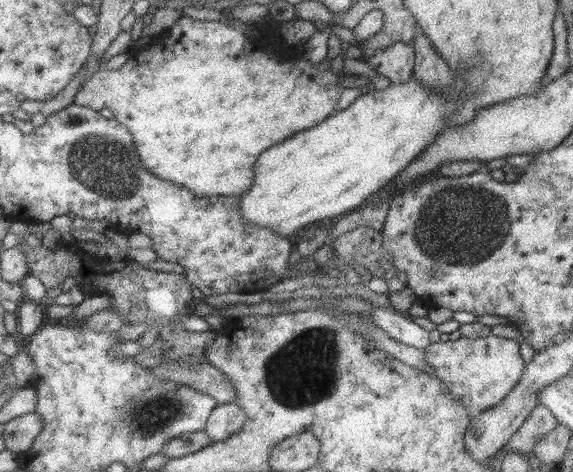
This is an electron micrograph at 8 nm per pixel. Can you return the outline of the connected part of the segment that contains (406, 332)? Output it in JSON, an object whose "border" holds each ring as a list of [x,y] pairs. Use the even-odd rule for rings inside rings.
{"border":[[[375,307],[367,314],[372,316],[372,322],[375,326],[382,328],[391,338],[403,344],[425,349],[432,343],[431,338],[429,338],[429,330],[423,329],[401,313],[384,307]]]}

